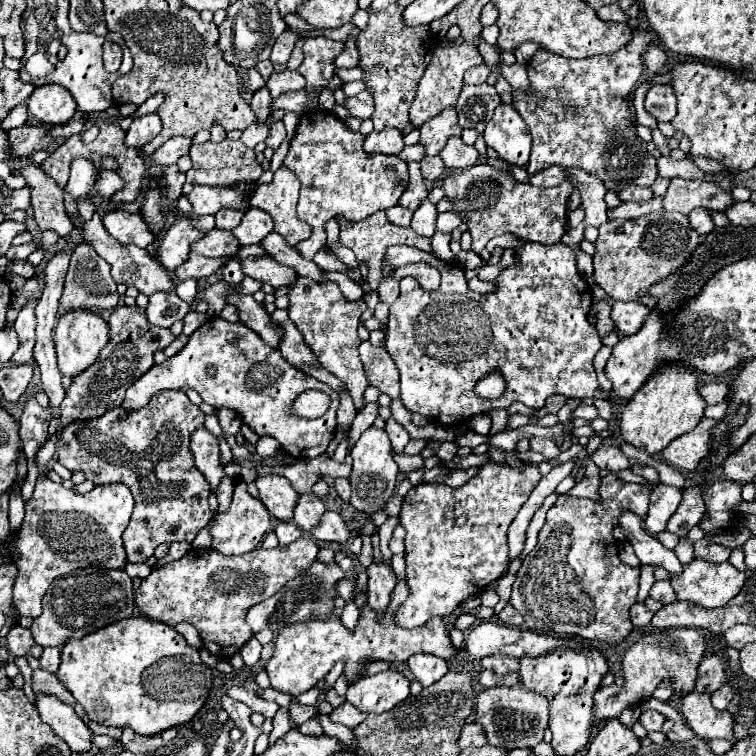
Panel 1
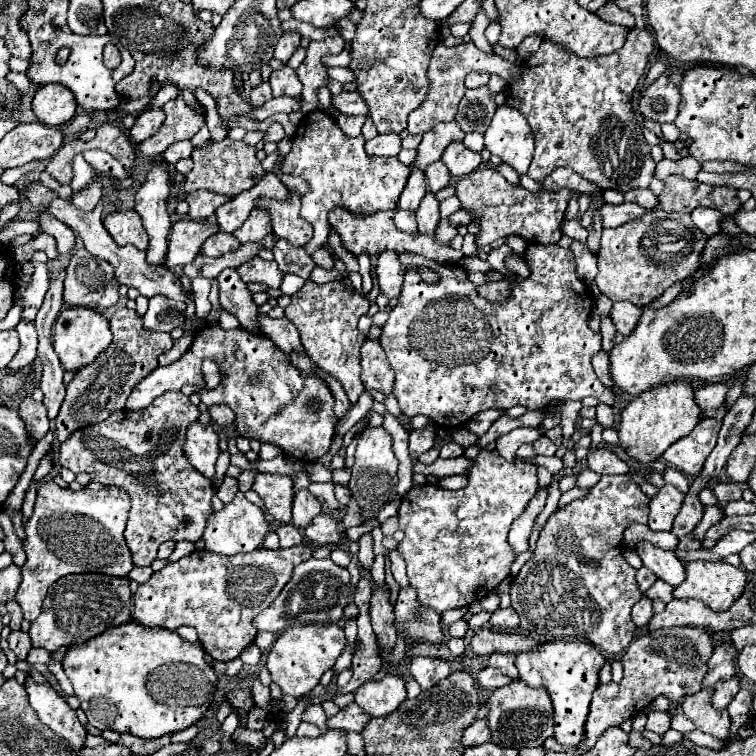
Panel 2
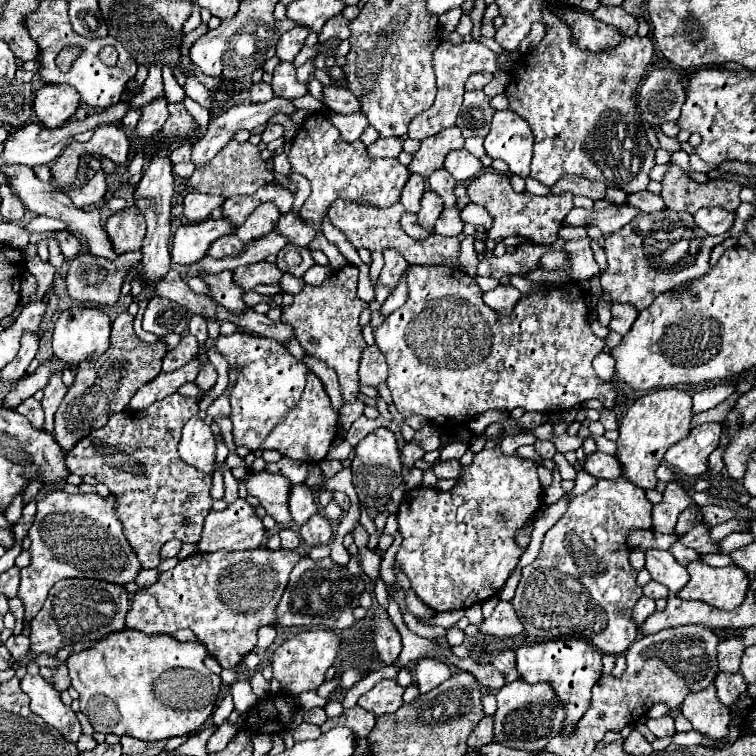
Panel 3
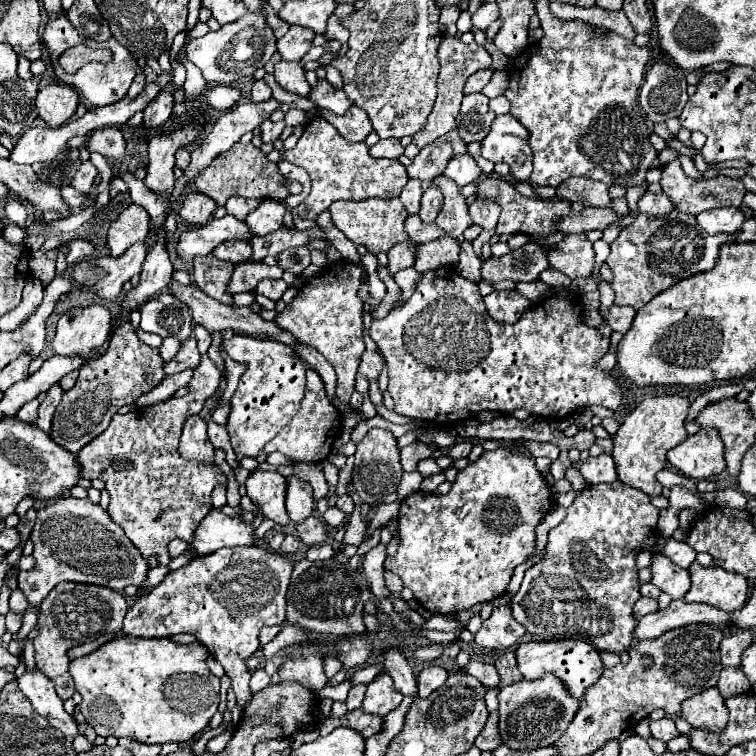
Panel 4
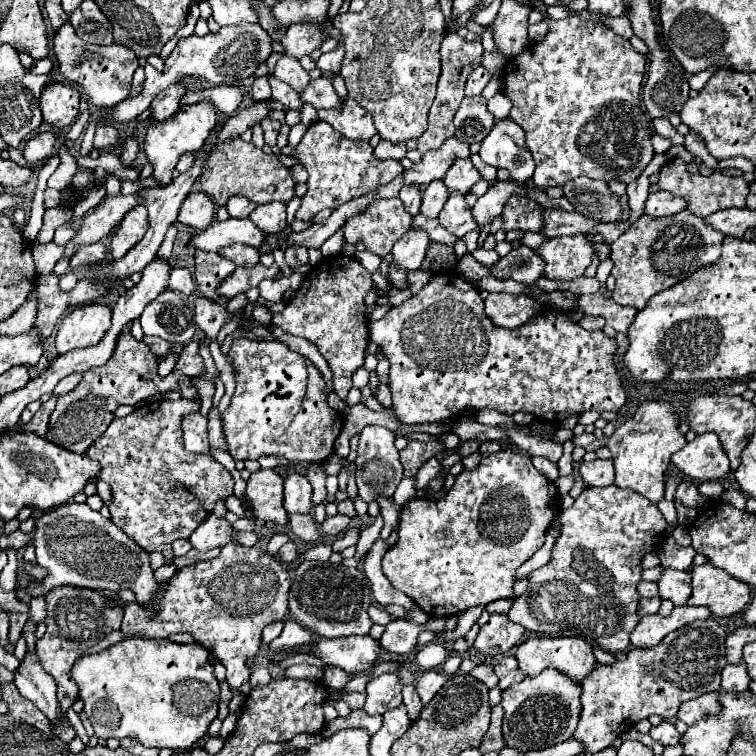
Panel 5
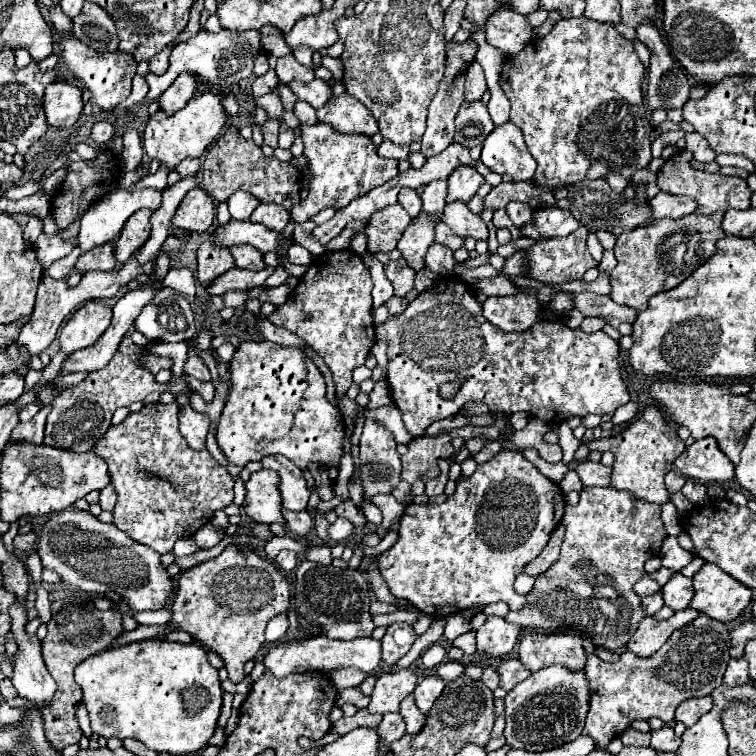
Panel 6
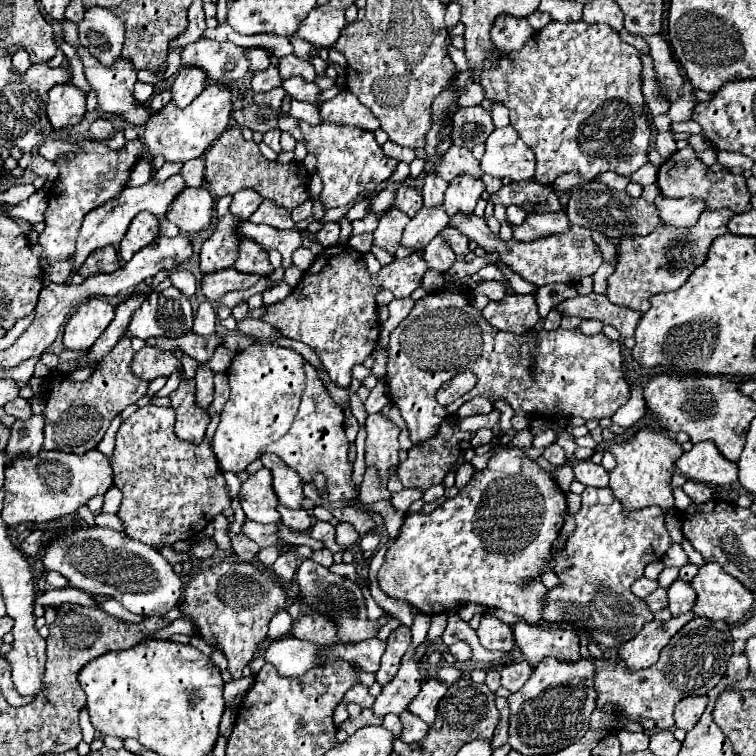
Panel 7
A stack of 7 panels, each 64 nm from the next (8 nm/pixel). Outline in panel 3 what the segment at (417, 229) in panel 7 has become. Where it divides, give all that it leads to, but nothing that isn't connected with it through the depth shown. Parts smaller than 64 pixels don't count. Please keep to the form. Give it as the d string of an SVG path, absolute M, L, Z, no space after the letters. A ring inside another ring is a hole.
M386 250L384 252L384 268L380 272L380 282L386 288L390 288L390 292L396 290L406 268L408 268L408 262L402 258L402 254L398 254L396 250Z

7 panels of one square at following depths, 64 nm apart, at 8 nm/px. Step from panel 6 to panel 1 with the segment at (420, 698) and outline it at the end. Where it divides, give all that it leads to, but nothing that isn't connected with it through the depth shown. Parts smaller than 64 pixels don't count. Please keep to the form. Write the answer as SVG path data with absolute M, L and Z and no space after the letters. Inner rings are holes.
M414 654L408 660L408 666L422 686L434 684L436 680L440 680L448 672L448 664L444 658L428 656L428 654Z

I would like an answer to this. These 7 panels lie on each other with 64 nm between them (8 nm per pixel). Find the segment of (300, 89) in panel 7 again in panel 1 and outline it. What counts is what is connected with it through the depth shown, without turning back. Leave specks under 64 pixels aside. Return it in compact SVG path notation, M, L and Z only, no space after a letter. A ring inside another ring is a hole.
M364 90L364 92L360 92L358 96L348 98L344 106L348 108L350 116L356 116L356 118L360 118L360 120L370 118L370 116L372 116L372 112L374 112L374 100L372 100L372 92Z

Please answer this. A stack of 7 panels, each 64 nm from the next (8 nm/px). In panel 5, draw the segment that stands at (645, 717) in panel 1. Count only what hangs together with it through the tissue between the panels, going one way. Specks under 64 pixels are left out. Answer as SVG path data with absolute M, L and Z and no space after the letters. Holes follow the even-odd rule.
M668 720L660 722L658 726L652 726L652 728L650 728L650 736L652 736L656 742L664 744L664 746L668 746L668 744L678 744L678 742L680 742L680 734L678 734L676 726L674 726L672 722L668 722Z

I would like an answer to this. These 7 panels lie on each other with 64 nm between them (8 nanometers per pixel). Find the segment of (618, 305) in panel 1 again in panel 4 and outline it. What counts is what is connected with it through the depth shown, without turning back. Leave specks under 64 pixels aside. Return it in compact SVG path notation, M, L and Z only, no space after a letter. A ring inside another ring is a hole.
M612 306L608 312L606 312L606 322L612 330L620 332L620 334L626 334L632 326L632 320L636 316L636 310L632 310L630 306Z

